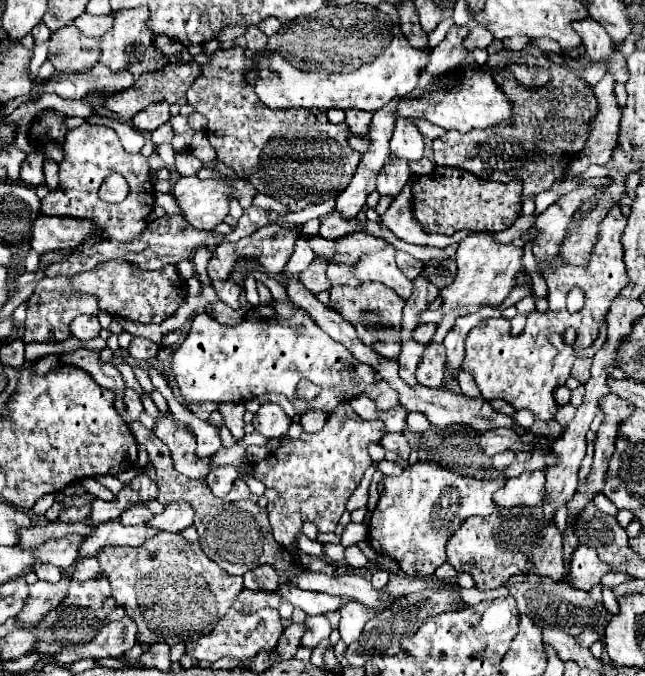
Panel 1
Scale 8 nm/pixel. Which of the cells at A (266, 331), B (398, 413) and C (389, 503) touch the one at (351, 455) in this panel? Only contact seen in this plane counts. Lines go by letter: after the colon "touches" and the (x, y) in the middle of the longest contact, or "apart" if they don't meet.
A: touches (337, 406)
B: touches (384, 425)
C: apart

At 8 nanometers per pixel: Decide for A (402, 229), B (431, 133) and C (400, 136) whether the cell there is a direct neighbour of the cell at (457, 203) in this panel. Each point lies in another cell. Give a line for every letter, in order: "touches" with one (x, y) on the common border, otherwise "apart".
A: touches (411, 202)
B: apart
C: apart

